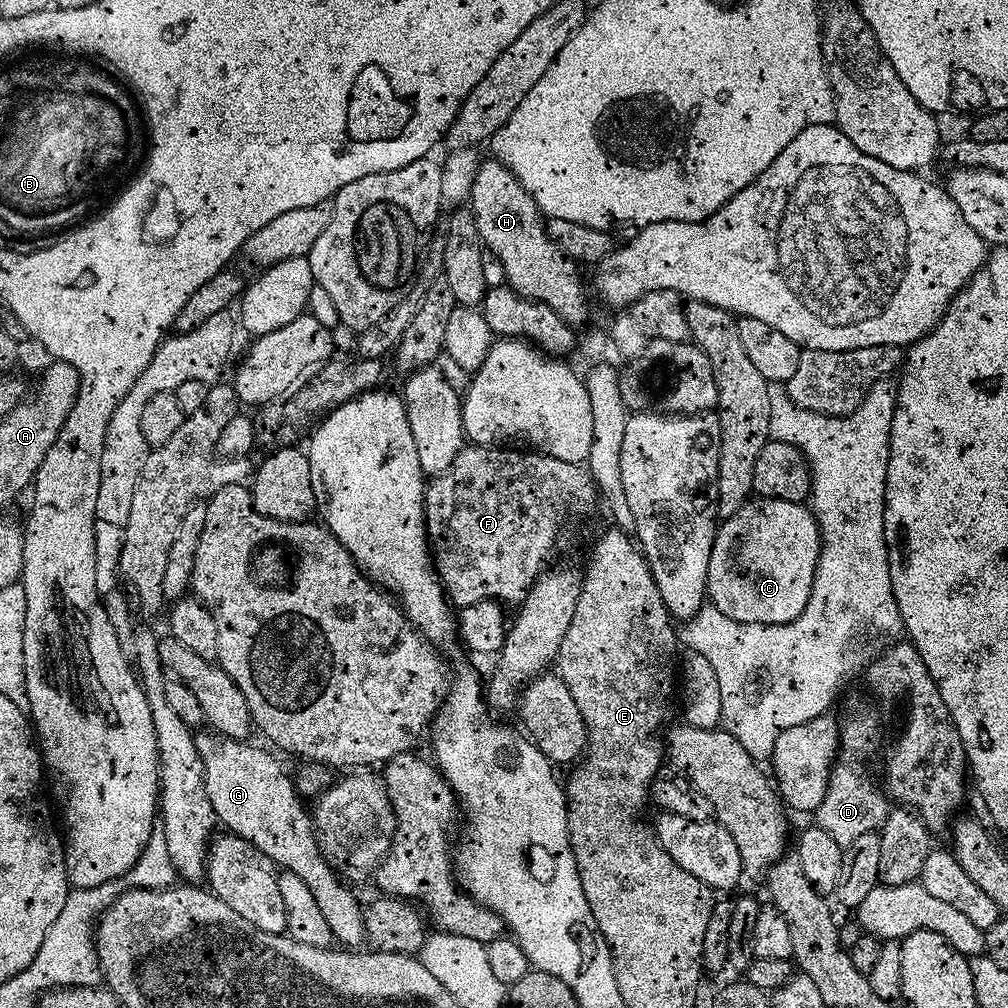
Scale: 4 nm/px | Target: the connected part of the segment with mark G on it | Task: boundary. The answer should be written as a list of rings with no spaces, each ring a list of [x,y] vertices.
[[[201,735],[198,743],[200,756],[204,759],[206,792],[216,811],[217,821],[223,827],[225,824],[231,835],[258,846],[273,864],[298,874],[302,882],[306,882],[310,894],[314,894],[322,918],[326,918],[333,937],[341,940],[341,945],[363,945],[366,940],[364,908],[356,901],[355,894],[332,873],[333,865],[320,848],[309,809],[304,809],[305,801],[293,777],[288,777],[287,770],[266,749],[255,748],[252,742],[212,736]]]

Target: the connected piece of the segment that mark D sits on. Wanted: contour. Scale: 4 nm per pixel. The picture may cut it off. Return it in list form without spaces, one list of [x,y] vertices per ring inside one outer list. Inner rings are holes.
[[[837,762],[832,765],[828,779],[828,789],[814,813],[815,827],[826,830],[840,848],[848,848],[861,834],[880,830],[887,820],[890,811],[890,800],[879,787],[872,785],[868,776],[860,773],[856,764]]]

